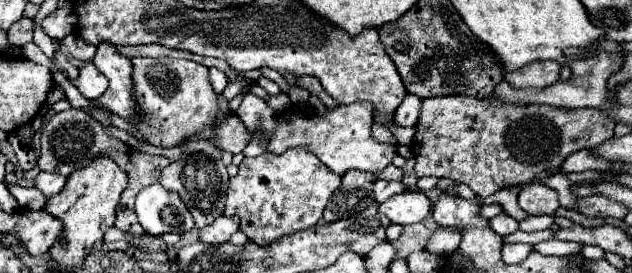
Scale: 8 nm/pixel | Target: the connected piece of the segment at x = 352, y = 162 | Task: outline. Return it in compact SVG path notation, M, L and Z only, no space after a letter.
M352 103L346 107L338 107L336 111L326 111L324 117L318 117L310 111L306 111L308 115L302 113L294 113L292 115L280 115L278 121L278 129L270 139L268 151L270 153L284 153L288 147L308 147L314 155L318 155L318 159L322 159L334 173L344 175L350 169L358 169L364 173L380 173L382 169L386 169L392 159L396 157L396 147L390 143L378 143L372 139L370 135L370 127L372 127L372 113L374 107L372 103Z

